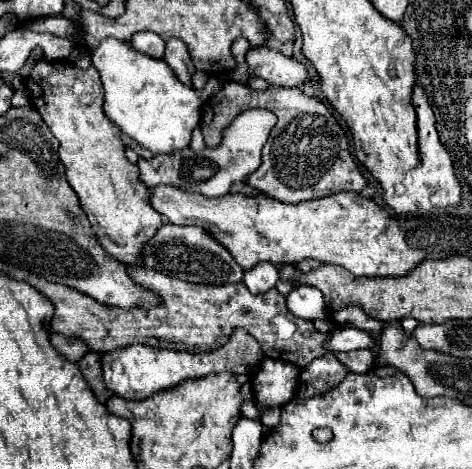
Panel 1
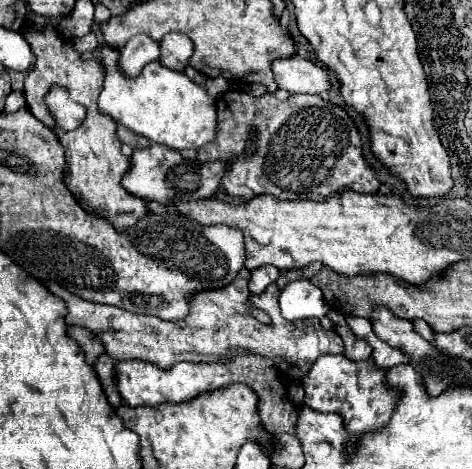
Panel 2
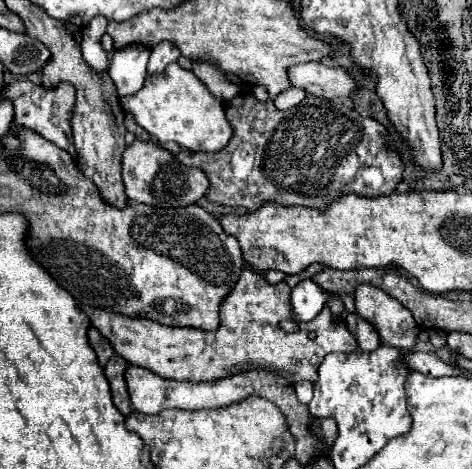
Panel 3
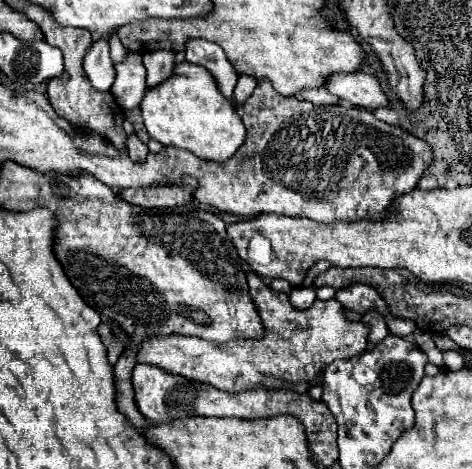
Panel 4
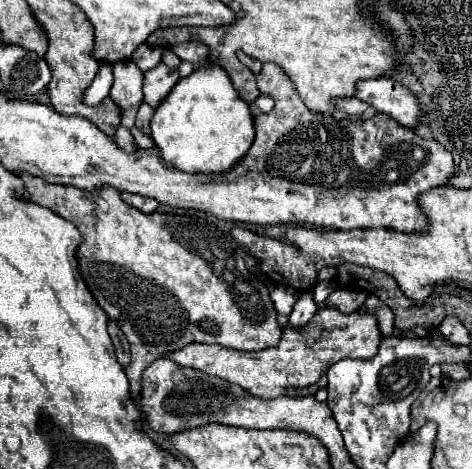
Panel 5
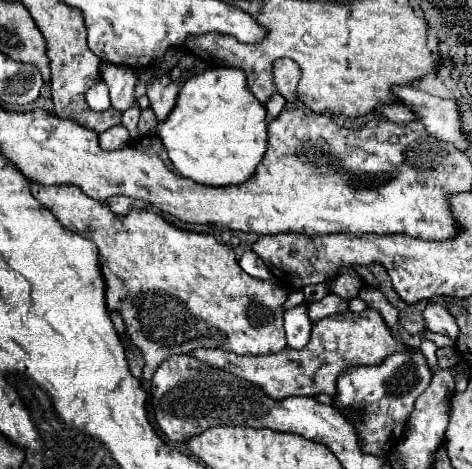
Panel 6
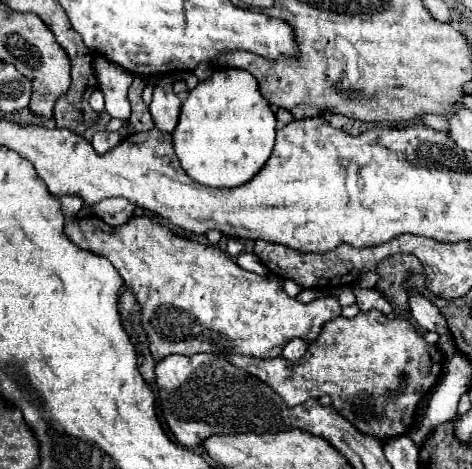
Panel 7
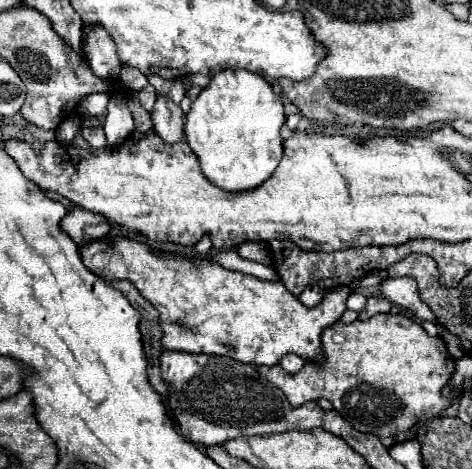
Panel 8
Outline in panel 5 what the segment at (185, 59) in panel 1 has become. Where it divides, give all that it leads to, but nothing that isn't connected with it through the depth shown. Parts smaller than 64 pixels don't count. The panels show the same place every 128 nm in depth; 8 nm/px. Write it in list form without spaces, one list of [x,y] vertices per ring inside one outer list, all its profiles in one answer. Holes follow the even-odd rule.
[[[158,64],[152,70],[144,72],[144,102],[150,104],[152,108],[158,108],[160,102],[170,94],[170,90],[176,86],[176,82],[180,80],[178,70],[168,68],[166,64]]]

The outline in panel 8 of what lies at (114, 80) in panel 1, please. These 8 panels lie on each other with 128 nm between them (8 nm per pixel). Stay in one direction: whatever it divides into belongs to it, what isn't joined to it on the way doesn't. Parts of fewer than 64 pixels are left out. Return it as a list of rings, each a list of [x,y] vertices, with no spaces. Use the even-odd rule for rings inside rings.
[[[224,70],[218,72],[210,84],[200,92],[200,96],[192,102],[192,108],[186,116],[184,124],[184,134],[188,146],[196,152],[202,172],[220,188],[228,192],[246,192],[262,186],[276,166],[280,164],[284,156],[284,146],[282,146],[282,136],[280,128],[286,122],[284,114],[284,102],[282,96],[274,92],[270,82],[262,78],[260,74],[252,74],[248,70]]]

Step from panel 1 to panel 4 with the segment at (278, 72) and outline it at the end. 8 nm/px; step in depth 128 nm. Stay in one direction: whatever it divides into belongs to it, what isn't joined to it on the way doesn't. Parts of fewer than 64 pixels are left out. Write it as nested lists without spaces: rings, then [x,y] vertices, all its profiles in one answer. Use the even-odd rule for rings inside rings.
[[[358,70],[352,74],[336,74],[332,80],[328,80],[326,90],[336,94],[340,100],[348,100],[356,108],[364,110],[376,110],[376,108],[388,108],[390,100],[382,92],[378,78],[372,72]]]

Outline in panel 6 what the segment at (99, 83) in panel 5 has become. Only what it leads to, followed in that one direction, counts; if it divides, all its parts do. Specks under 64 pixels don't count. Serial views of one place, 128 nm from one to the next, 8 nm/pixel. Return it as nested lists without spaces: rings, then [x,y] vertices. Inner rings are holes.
[[[102,82],[96,84],[96,88],[90,88],[88,90],[88,96],[86,96],[86,102],[92,110],[108,110],[110,108],[110,96],[108,96],[108,86],[104,86]]]

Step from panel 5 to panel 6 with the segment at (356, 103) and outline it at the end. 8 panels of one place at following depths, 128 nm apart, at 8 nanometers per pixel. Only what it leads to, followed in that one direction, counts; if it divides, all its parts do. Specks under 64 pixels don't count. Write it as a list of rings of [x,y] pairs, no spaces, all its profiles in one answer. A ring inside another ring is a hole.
[[[381,104],[375,112],[386,116],[392,122],[412,122],[412,120],[416,120],[416,114],[410,108],[402,106],[402,104]]]

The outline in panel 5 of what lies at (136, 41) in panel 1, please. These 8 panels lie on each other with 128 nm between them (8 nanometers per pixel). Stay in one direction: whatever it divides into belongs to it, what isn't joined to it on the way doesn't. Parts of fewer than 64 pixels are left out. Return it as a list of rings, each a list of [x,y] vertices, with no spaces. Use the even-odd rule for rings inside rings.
[[[134,62],[112,64],[114,84],[110,88],[110,98],[122,108],[132,108],[142,104],[142,70]]]

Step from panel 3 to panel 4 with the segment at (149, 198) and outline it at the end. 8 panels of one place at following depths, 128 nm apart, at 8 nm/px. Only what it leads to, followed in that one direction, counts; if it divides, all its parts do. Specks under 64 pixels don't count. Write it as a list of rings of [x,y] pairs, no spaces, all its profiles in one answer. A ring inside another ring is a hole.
[[[134,134],[126,138],[126,150],[128,150],[128,156],[132,156],[132,160],[144,160],[144,156],[148,154],[148,146],[142,144]],[[128,188],[120,196],[140,208],[174,208],[192,200],[192,192],[186,188]]]

